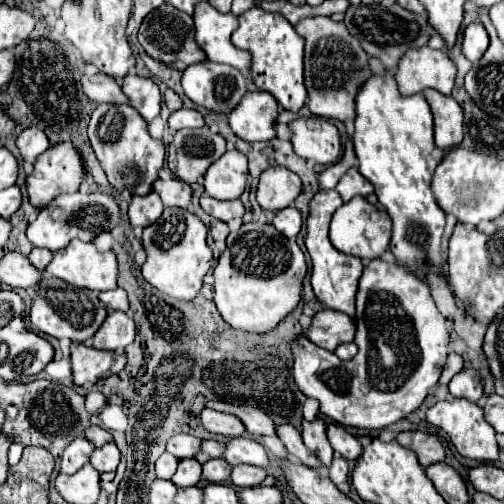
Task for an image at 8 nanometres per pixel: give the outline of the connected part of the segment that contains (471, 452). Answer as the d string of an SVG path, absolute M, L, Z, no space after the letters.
M452 399L452 401L438 401L434 407L426 413L428 423L444 429L454 443L456 451L468 459L476 459L482 463L496 463L498 461L498 443L496 443L496 431L490 423L484 419L484 411L480 405L464 399Z

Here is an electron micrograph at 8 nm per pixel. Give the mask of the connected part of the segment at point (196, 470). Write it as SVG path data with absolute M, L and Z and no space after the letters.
M182 459L176 475L172 477L172 483L176 487L190 487L198 485L200 479L202 479L202 465L196 459Z

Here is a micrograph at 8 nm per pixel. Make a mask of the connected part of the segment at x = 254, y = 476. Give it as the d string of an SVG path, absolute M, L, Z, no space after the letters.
M236 465L232 467L232 485L236 487L256 487L262 485L262 481L268 477L266 469L254 467L254 465Z

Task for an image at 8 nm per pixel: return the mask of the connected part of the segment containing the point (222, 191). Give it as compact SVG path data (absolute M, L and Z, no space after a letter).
M238 149L226 151L204 175L204 189L214 199L238 199L244 193L248 161Z

